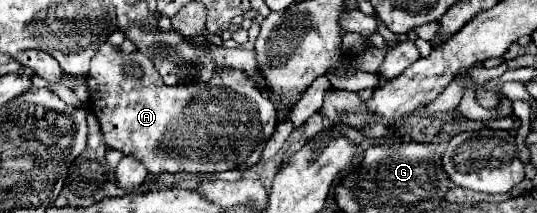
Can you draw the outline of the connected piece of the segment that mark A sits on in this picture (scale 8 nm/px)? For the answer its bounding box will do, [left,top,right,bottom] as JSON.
[87,42,279,174]

